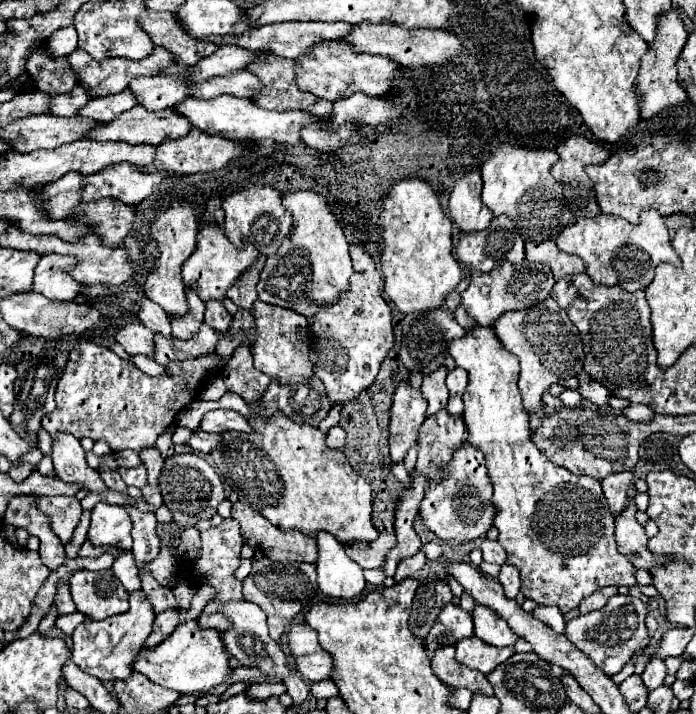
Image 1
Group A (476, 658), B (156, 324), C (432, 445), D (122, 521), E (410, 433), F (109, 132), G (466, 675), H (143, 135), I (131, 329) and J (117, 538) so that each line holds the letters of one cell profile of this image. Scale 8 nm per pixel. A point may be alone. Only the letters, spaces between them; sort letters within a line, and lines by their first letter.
A
B
C
D J
E
F H
G
I

